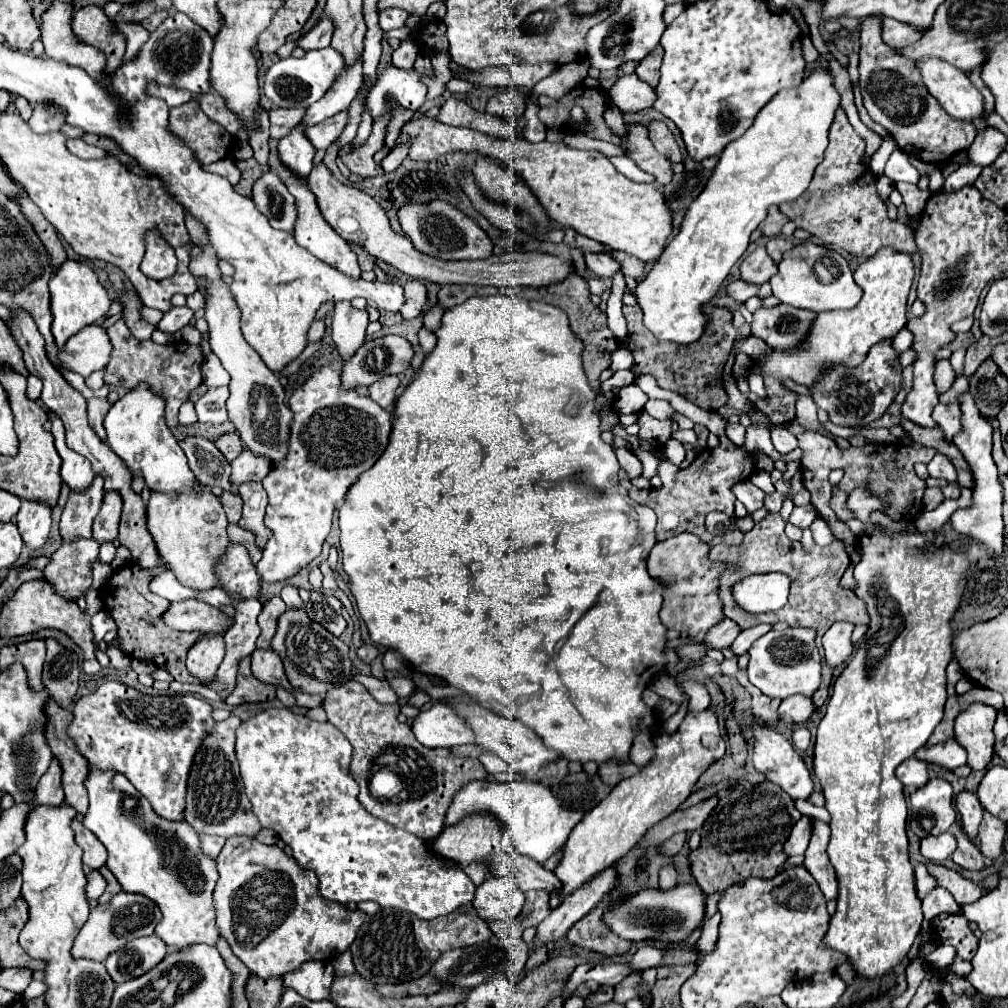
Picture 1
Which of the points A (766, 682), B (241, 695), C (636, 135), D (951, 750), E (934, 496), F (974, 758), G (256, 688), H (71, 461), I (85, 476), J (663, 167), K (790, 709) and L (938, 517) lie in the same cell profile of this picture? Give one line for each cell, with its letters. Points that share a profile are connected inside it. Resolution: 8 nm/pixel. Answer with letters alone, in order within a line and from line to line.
A
B G
C J
D
E
F
H I
K
L

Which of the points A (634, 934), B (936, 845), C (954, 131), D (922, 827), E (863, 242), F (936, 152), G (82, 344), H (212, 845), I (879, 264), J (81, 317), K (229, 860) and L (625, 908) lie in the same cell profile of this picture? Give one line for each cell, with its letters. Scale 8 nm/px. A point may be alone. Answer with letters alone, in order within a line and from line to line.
A L
B
C F
D
E
G
H
I
J
K

